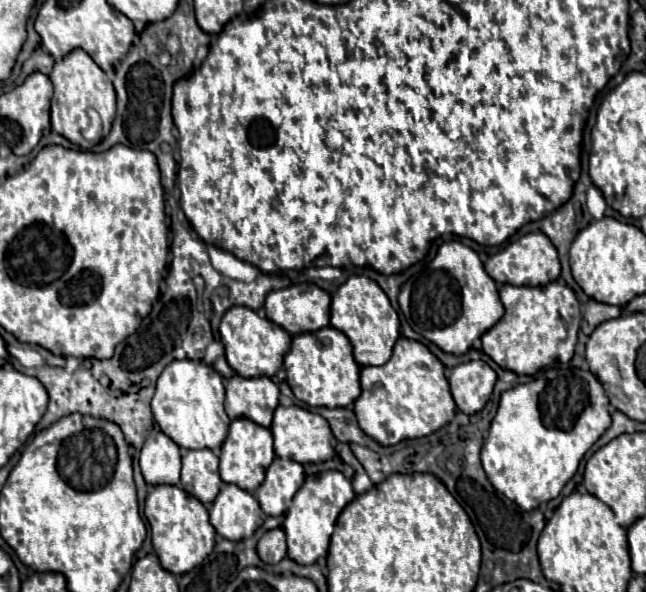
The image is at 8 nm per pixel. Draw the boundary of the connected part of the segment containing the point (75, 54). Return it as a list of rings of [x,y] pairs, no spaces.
[[[72,50],[68,56],[64,56],[60,62],[54,64],[54,70],[50,74],[50,80],[54,84],[54,98],[52,98],[52,128],[68,138],[72,144],[78,144],[80,148],[90,148],[92,144],[84,140],[82,130],[88,128],[88,108],[94,108],[102,122],[104,122],[104,136],[110,132],[112,120],[116,116],[116,92],[112,86],[112,80],[102,72],[102,68],[84,52],[84,50]]]

